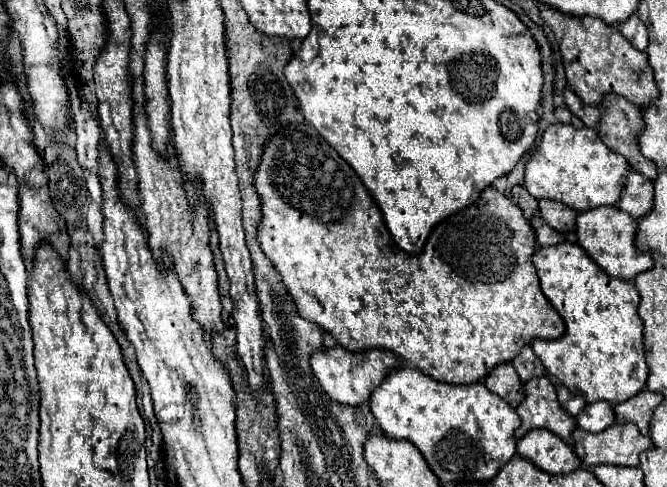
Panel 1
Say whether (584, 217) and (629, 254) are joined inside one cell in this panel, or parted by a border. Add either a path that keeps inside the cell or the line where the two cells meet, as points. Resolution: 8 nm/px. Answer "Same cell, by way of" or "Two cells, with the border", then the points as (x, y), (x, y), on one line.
Same cell, by way of (610, 228), (619, 245)

